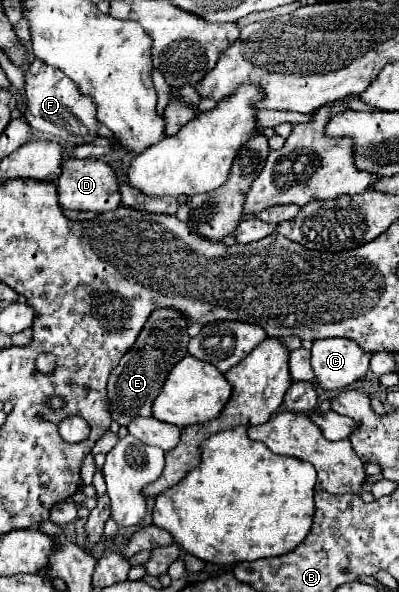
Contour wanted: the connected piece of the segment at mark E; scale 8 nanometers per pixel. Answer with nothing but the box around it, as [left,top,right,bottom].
[108,307,190,427]

